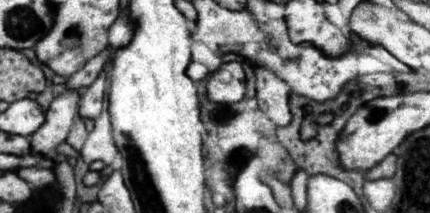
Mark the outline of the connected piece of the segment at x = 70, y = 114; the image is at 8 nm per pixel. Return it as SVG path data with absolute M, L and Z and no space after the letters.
M66 90L52 100L50 108L46 110L44 126L40 126L40 130L30 136L32 152L52 156L56 146L66 140L72 122L78 114L78 98L80 94L76 90Z

